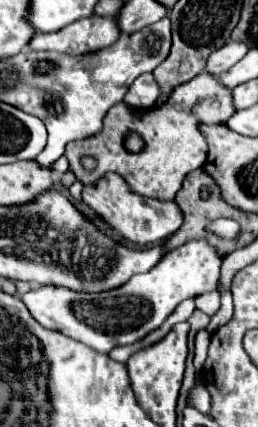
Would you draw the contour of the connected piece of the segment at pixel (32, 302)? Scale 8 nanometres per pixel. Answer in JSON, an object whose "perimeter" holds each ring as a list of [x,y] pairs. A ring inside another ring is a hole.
{"perimeter":[[[192,240],[174,248],[172,252],[166,252],[150,272],[132,276],[116,290],[84,294],[58,286],[40,286],[24,294],[20,300],[26,304],[34,320],[38,320],[38,324],[44,328],[58,330],[64,336],[94,348],[96,352],[108,354],[114,346],[134,344],[152,330],[160,328],[182,300],[216,290],[220,266],[222,256],[214,246],[210,246],[206,240]]]}

